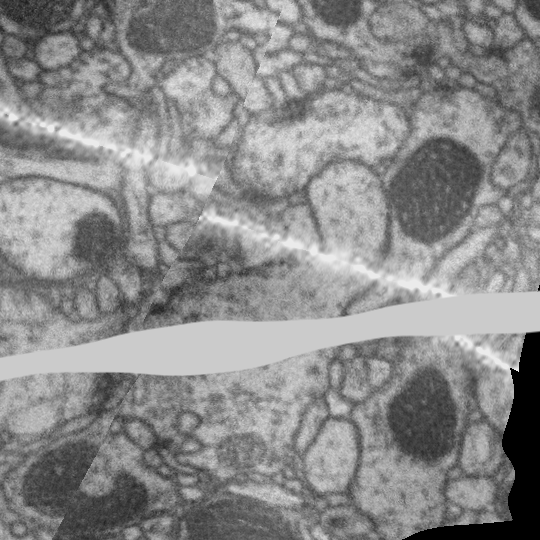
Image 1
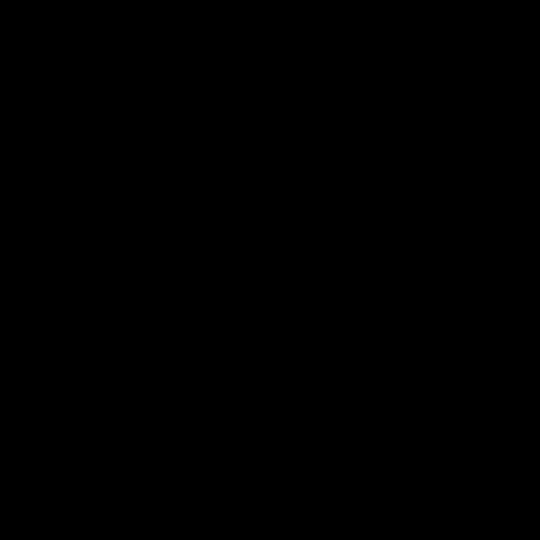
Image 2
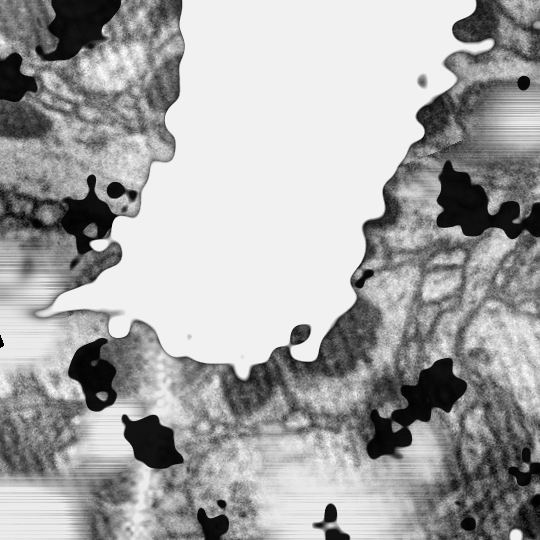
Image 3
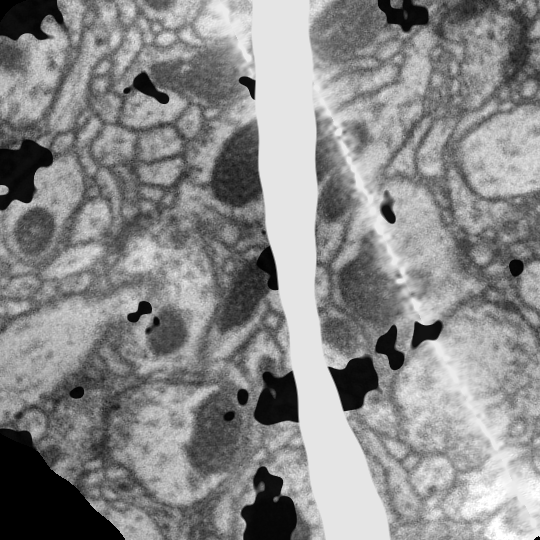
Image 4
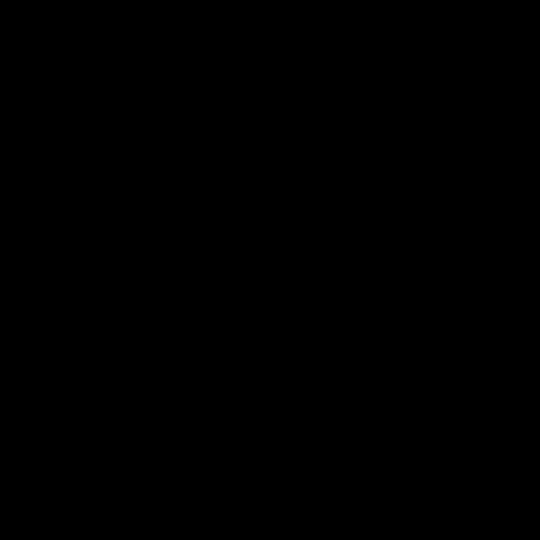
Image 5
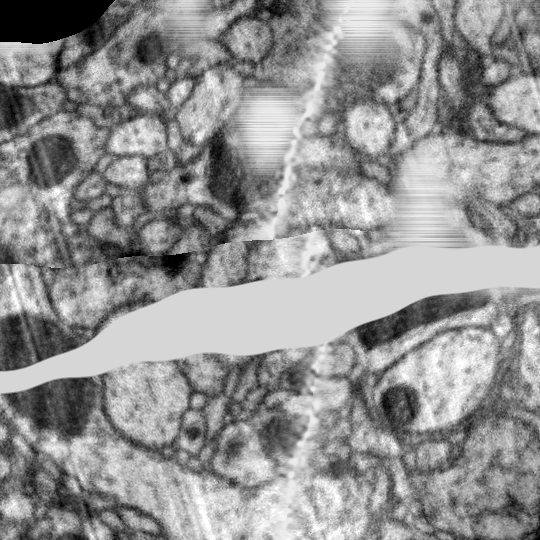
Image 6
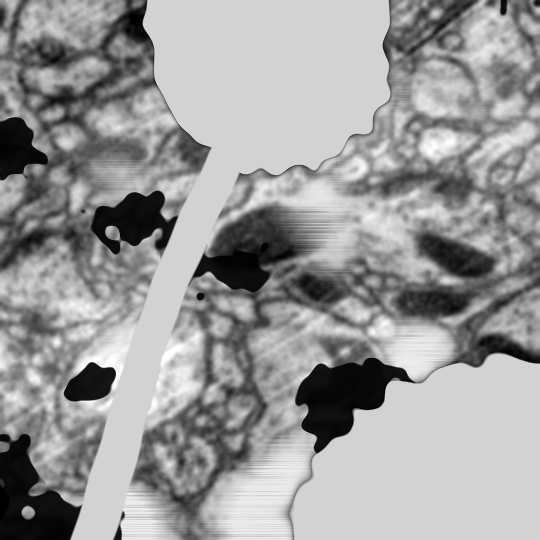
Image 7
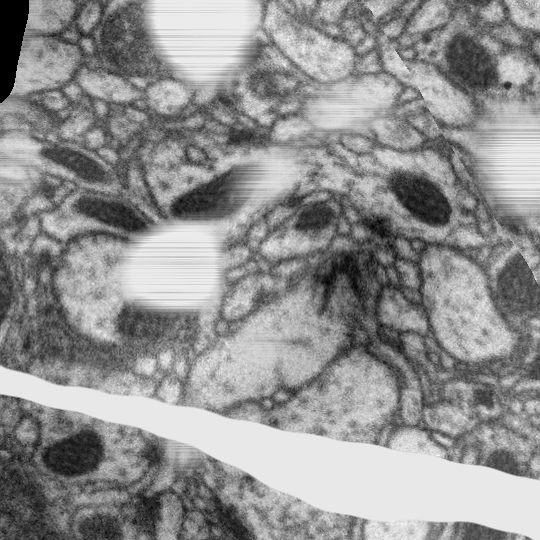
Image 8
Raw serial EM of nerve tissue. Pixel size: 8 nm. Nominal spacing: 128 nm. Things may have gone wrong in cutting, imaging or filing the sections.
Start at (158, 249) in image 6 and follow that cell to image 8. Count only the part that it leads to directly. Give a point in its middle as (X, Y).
(393, 133)

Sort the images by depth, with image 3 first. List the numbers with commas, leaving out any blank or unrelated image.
3, 4, 7, 8, 1, 6

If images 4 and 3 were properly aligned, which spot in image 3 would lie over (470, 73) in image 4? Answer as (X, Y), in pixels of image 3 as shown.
(529, 258)

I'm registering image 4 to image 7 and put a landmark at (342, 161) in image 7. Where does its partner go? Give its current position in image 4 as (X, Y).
(165, 163)

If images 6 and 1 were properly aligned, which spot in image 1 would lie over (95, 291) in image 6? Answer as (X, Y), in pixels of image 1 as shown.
(368, 130)

